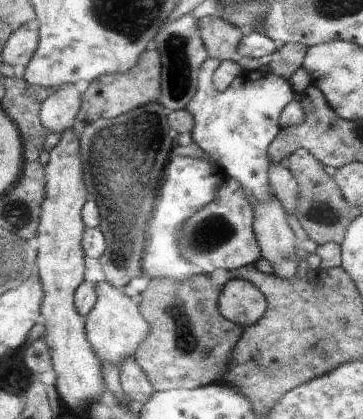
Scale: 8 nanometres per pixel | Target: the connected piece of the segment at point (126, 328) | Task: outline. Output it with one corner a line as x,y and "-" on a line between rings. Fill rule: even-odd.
107,281
96,283
97,297
93,309
84,317
84,326
91,349
102,362
102,367
121,365
134,357
139,345
147,339
150,327
147,320
141,315
138,305
127,297
122,289
111,287

